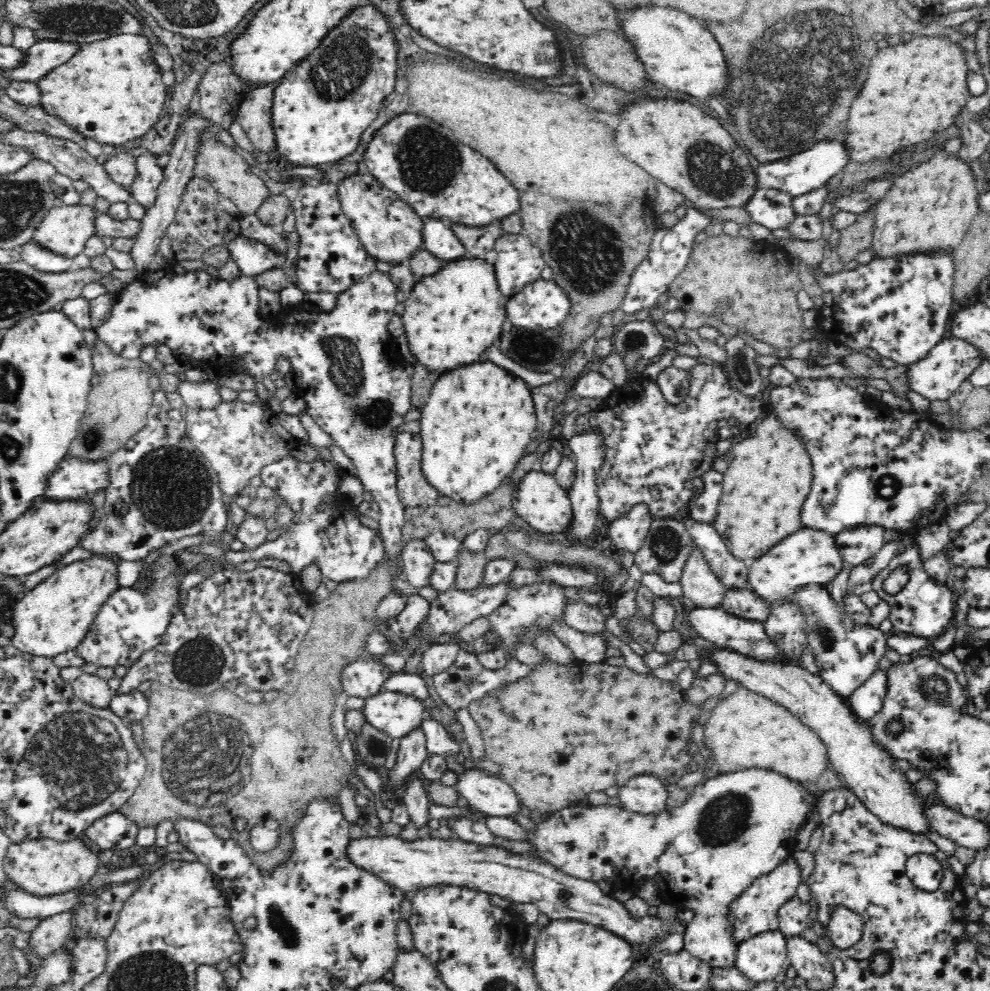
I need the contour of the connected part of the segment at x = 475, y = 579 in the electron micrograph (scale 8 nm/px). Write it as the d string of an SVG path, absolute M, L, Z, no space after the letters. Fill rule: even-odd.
M462 542L458 556L455 558L456 578L453 587L455 589L473 589L482 582L488 557L483 550L472 550Z

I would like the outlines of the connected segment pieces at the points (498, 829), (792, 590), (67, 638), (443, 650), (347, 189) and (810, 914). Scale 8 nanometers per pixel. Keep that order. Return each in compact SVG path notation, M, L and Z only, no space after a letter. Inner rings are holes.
M741 770L708 779L705 783L702 783L699 787L696 787L693 790L690 798L682 806L674 807L655 814L639 814L620 806L616 801L610 801L598 806L582 802L570 804L567 807L560 808L560 810L550 813L544 822L542 820L536 820L536 828L534 828L534 830L526 830L526 828L522 828L522 826L520 826L512 816L487 816L483 817L483 819L485 826L495 837L516 840L516 842L528 842L528 844L534 848L536 856L558 867L568 876L577 879L592 881L595 883L604 881L614 887L615 890L620 888L633 893L636 893L640 888L642 888L644 882L648 882L648 880L654 880L656 884L660 884L660 882L666 882L666 880L668 880L668 888L656 888L657 892L662 894L662 900L678 900L678 904L682 904L685 909L690 909L695 912L695 917L683 928L685 934L685 945L683 948L688 949L694 956L696 956L696 958L706 962L711 968L718 966L730 967L734 965L734 952L736 950L736 945L732 943L730 929L728 929L728 917L726 917L728 904L730 904L734 898L738 898L738 894L740 894L740 892L744 892L744 890L752 884L752 881L754 881L755 878L763 877L765 874L771 873L772 870L780 866L780 863L784 862L788 857L791 857L793 852L796 852L796 834L798 834L803 823L807 820L807 815L809 815L811 811L815 810L818 798L817 793L814 794L814 796L812 796L812 794L808 794L810 789L806 790L806 788L808 787L798 784L798 782L792 779L784 778L784 776L780 776L780 774L776 774L774 771Z
M803 526L783 538L764 556L747 562L747 586L768 606L774 606L788 602L804 587L831 582L843 567L833 535Z
M92 557L75 561L15 598L9 605L7 621L14 627L9 648L32 657L56 658L78 650L108 595L116 590L116 565L108 559Z
M456 641L454 643L446 642L444 644L438 642L428 647L421 655L422 659L419 668L424 676L434 678L438 674L442 674L448 670L456 660L461 645Z
M362 170L338 182L340 203L352 220L354 231L365 249L378 261L393 266L409 265L416 252L424 250L424 218L406 202L381 185L376 177Z
M794 895L780 907L777 913L778 929L787 938L798 937L800 932L811 924L814 918L815 907L813 902L802 902Z

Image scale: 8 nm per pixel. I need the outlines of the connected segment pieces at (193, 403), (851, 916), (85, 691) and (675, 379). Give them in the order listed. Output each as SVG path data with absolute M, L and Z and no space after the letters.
M185 379L178 384L176 392L182 396L189 409L212 408L221 400L218 387L216 381L211 379L204 382L190 382Z
M828 904L828 922L824 928L828 939L844 950L862 938L864 921L857 912L842 904Z
M83 672L71 683L75 697L91 706L107 708L113 698L113 691L107 681L96 674Z
M677 366L664 368L657 375L657 383L660 385L668 402L678 404L690 394L693 381L693 371Z

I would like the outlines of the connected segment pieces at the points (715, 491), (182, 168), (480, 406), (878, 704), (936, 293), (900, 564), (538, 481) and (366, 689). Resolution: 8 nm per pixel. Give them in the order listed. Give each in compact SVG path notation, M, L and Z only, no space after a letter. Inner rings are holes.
M710 469L703 474L699 484L699 493L692 499L689 506L690 516L702 522L712 523L716 506L718 506L718 498L723 490L723 473Z
M187 113L184 114L184 120L181 124L181 128L177 132L177 136L172 143L172 151L170 152L171 159L165 166L165 175L160 186L157 188L157 198L154 204L147 209L145 216L139 221L140 229L138 233L133 237L133 244L129 250L130 256L134 261L134 269L141 274L146 272L155 272L166 267L165 256L162 255L160 244L162 238L166 236L168 228L173 224L176 210L181 204L181 197L184 193L184 186L188 184L188 181L194 176L192 166L194 166L194 150L196 150L196 134L206 130L206 128L212 129L210 123L202 116L192 116Z
M489 360L480 364L463 366L444 374L432 387L428 400L421 408L420 436L423 442L421 471L426 481L441 496L448 496L458 505L472 506L484 500L511 476L524 449L536 434L536 415L530 387L523 380L512 380L510 374Z
M884 666L848 697L847 703L857 718L860 718L862 722L868 722L882 712L886 694L887 674Z
M934 248L934 250L918 250L916 252L908 252L908 254L892 254L892 257L875 257L869 264L858 265L854 270L846 270L838 272L838 274L826 274L820 270L820 266L807 265L808 269L814 275L816 282L822 288L822 300L824 303L816 310L815 328L821 330L824 338L836 343L838 346L850 348L853 352L862 352L866 348L875 350L878 355L884 358L894 360L898 365L908 365L916 360L924 358L928 352L939 344L946 336L946 326L950 322L950 314L954 308L954 298L952 298L952 287L955 278L956 260L954 259L954 248Z
M916 547L909 548L899 557L894 557L889 562L889 565L874 578L872 583L873 588L881 596L882 602L886 602L891 606L891 612L888 617L897 632L937 638L939 635L944 634L954 622L956 613L954 610L957 609L956 605L954 605L954 600L952 600L952 590L946 584L937 583L928 576L923 565L920 564L920 555L918 555ZM896 569L902 569L902 571L908 573L908 582L904 584L900 592L889 594L883 588L883 582Z
M539 467L522 476L514 491L513 507L516 515L523 518L534 531L545 534L564 532L572 520L572 507L569 494L551 474L546 474Z
M365 656L347 664L341 670L341 687L348 697L366 699L383 691L391 676L388 667Z

